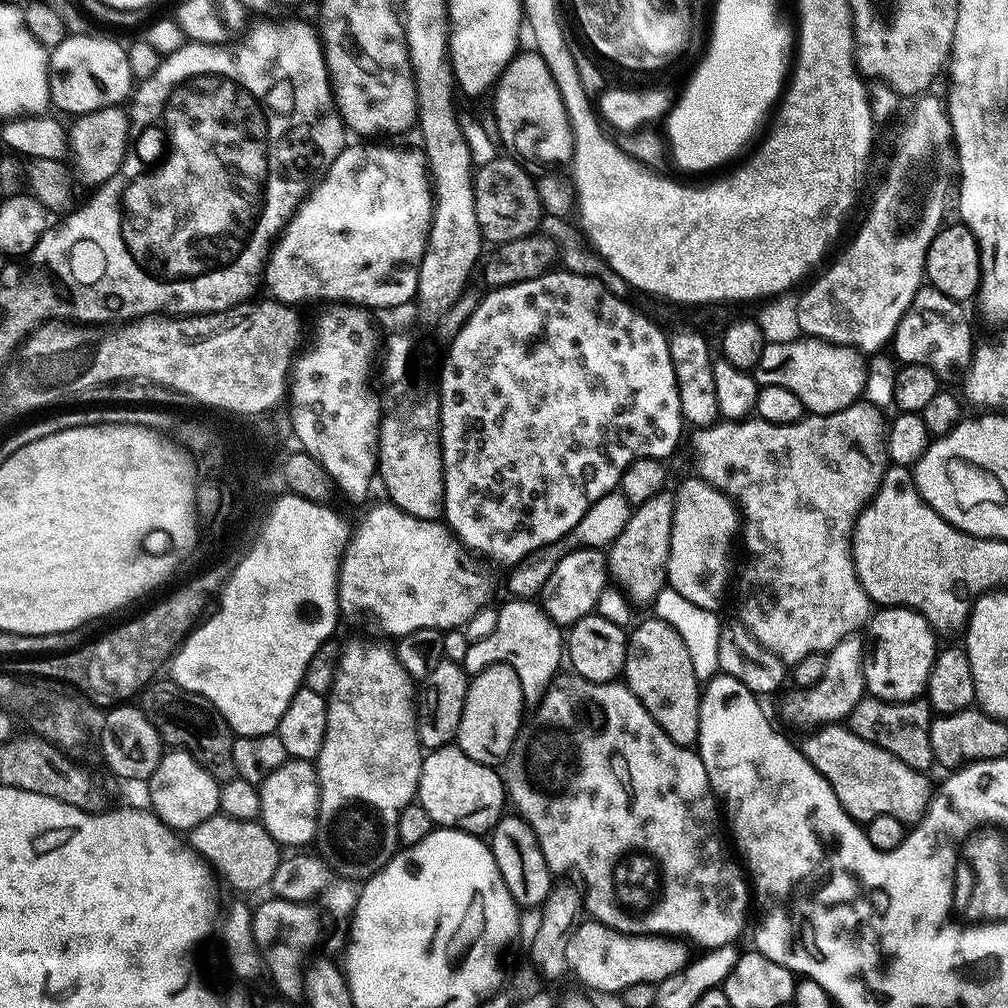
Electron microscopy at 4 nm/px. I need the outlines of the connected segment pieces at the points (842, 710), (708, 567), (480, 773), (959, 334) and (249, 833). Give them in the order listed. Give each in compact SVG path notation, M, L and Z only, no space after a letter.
M853 634L842 643L837 644L828 656L826 672L818 683L803 690L793 690L780 704L780 712L788 724L797 724L800 728L815 729L837 722L847 721L850 710L863 700L866 695L864 687L864 656L866 644L859 635Z
M693 478L684 480L677 486L672 496L672 529L668 547L667 587L677 591L695 606L719 609L724 587L728 584L728 555L732 552L732 539L738 536L738 512L727 495L706 480Z
M460 747L431 749L425 755L424 764L420 768L418 803L426 810L426 814L430 814L433 825L441 828L459 828L461 832L473 834L491 833L506 812L506 784L502 776L500 780L496 771L497 769L493 765L476 762L473 758L468 757Z
M921 287L914 298L914 302L911 303L906 314L901 318L892 339L892 347L894 346L897 356L901 359L900 362L926 365L934 370L936 376L939 376L944 382L948 382L948 380L952 380L962 373L965 375L973 363L974 341L972 342L972 330L961 308L963 307L957 301L946 298L936 288Z
M215 814L194 826L187 833L186 840L193 852L204 857L205 861L208 861L218 872L220 870L225 878L240 890L252 890L262 887L263 884L264 887L269 885L282 859L281 845L277 844L276 839L264 829L263 823L256 820L239 820L223 814Z

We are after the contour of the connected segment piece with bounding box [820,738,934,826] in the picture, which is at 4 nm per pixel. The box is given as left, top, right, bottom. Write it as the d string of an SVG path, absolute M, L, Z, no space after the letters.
M858 738L852 748L858 752L846 760L848 772L842 772L840 776L834 766L822 766L820 772L823 776L830 774L828 784L849 816L857 822L867 822L875 816L890 814L890 818L898 818L906 826L919 824L934 797L934 784L932 788L931 782L927 780L929 777L862 738Z

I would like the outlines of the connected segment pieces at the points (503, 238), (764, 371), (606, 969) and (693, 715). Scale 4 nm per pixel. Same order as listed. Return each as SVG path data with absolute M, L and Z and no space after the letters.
M507 159L488 160L481 168L479 165L475 169L472 185L474 210L481 237L485 241L493 240L496 246L530 236L541 227L542 209L533 173L519 160Z
M797 338L785 344L765 343L754 369L757 385L773 384L794 390L812 414L842 412L861 399L869 369L855 347L819 338Z
M577 923L568 933L562 949L563 959L588 988L596 992L619 994L638 982L657 985L661 980L683 972L690 961L689 945L683 939L663 934L630 936L604 924Z
M650 618L638 624L627 633L623 679L638 702L646 706L654 722L658 722L658 726L675 744L695 745L700 734L702 681L694 674L686 644L675 626L665 621Z

